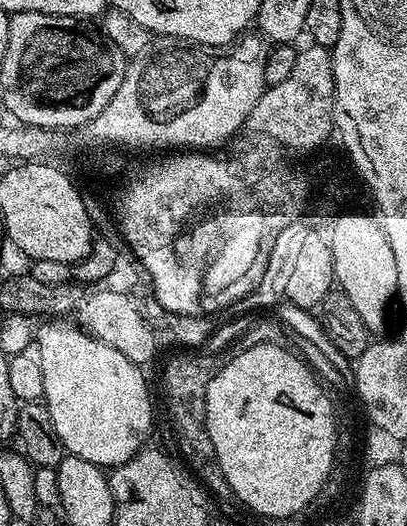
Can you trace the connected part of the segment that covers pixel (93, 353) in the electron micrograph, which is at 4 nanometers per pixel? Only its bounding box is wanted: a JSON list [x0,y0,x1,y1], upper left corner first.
[35,322,155,470]

